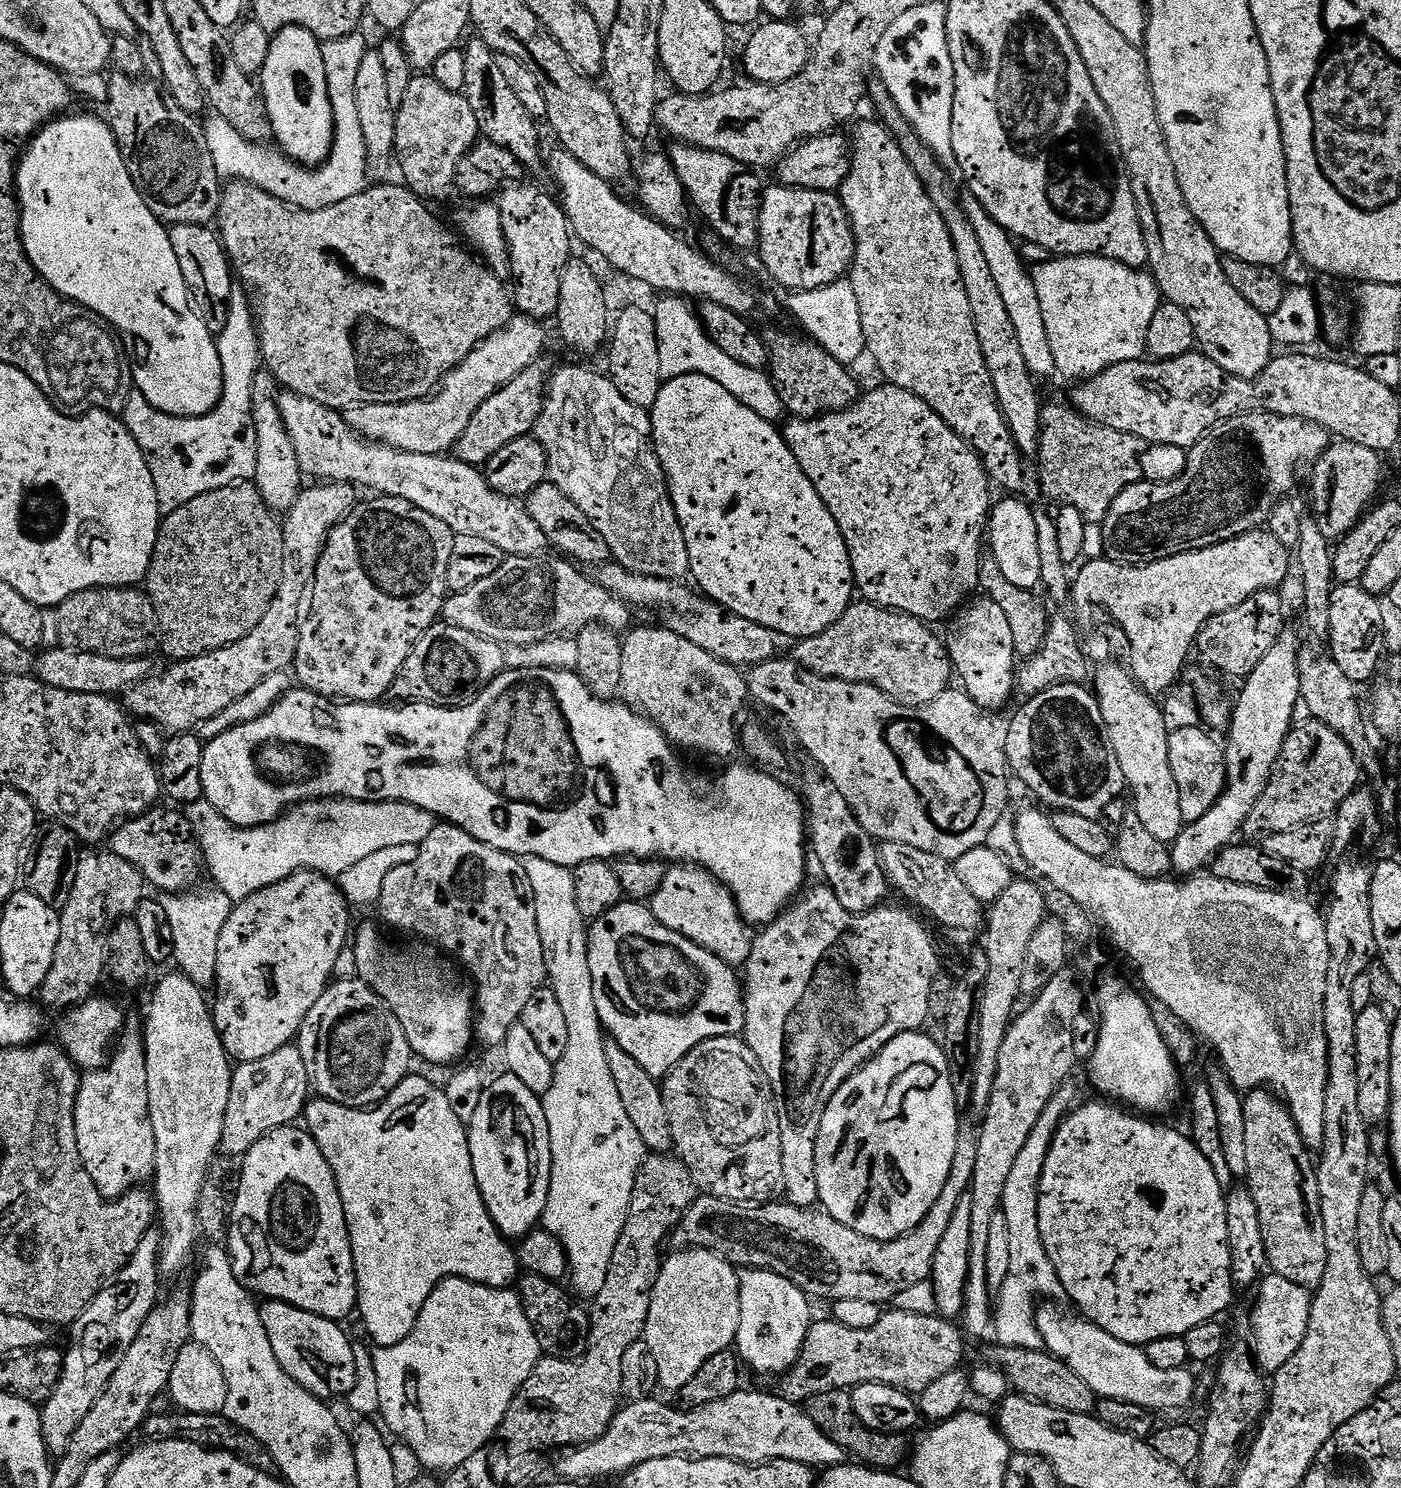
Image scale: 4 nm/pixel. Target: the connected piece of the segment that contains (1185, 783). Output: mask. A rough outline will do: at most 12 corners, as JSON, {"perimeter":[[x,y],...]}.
{"perimeter":[[1200,726],[1168,733],[1185,825],[1228,785],[1225,749]]}

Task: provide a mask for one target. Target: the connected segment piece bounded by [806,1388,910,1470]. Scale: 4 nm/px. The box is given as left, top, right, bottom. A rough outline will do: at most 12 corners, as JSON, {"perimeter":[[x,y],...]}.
{"perimeter":[[851,1391],[814,1394],[814,1426],[849,1457],[877,1470],[900,1470],[910,1440],[870,1430],[854,1414]]}

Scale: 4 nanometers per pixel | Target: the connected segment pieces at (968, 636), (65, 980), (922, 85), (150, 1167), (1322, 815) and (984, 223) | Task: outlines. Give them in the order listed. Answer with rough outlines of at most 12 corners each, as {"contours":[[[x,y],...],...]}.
{"contours":[[[993,600],[955,613],[947,650],[979,708],[1017,687],[1006,613]],[[110,850],[85,851],[39,999],[93,999],[104,947],[146,896]],[[925,2],[886,30],[879,83],[948,172],[954,62],[947,7]],[[144,1033],[83,1073],[86,1174],[119,1200],[156,1175]],[[1321,720],[1288,733],[1244,823],[1256,842],[1335,817],[1361,787]],[[970,195],[963,207],[1013,319],[1027,368],[1058,380],[1031,271]]]}

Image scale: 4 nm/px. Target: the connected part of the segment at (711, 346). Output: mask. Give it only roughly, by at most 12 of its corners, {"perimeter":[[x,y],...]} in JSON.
{"perimeter":[[680,298],[654,315],[660,374],[722,382],[758,418],[785,419],[767,371],[750,370],[705,333]]}

